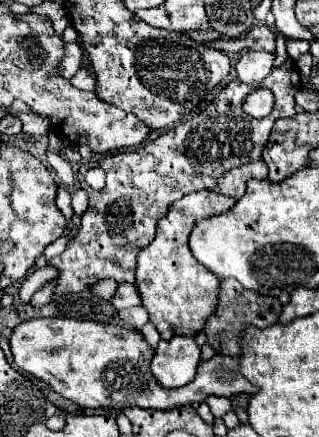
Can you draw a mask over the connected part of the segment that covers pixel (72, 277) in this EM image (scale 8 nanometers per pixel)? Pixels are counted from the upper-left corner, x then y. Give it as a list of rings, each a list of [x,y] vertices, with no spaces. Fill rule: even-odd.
[[[292,63],[272,69],[268,75],[268,85],[262,83],[262,87],[272,89],[276,101],[272,113],[264,119],[252,119],[242,111],[244,97],[256,87],[258,85],[244,85],[234,79],[210,103],[200,103],[194,115],[188,115],[186,121],[158,133],[134,151],[116,153],[98,163],[80,165],[78,181],[82,189],[88,191],[90,207],[82,215],[80,229],[76,237],[68,241],[64,253],[48,259],[48,265],[58,271],[58,277],[54,279],[54,295],[84,291],[106,277],[118,283],[134,285],[138,251],[156,237],[156,225],[166,215],[168,205],[182,199],[186,193],[216,189],[218,179],[226,171],[260,159],[274,121],[296,113],[294,93],[302,87],[300,71]],[[94,165],[100,165],[106,171],[106,187],[102,191],[94,191],[84,181],[84,173]]]

